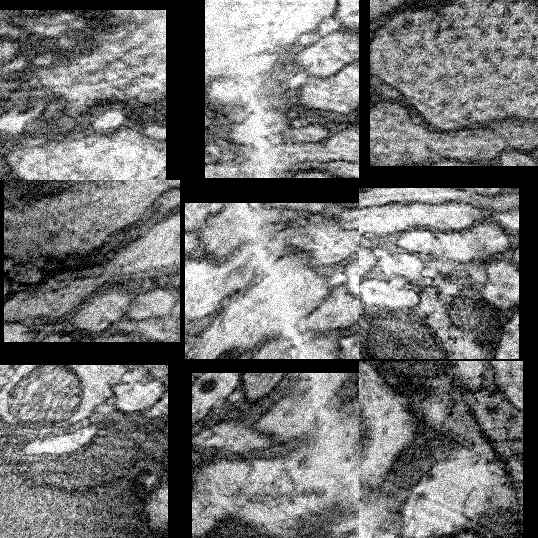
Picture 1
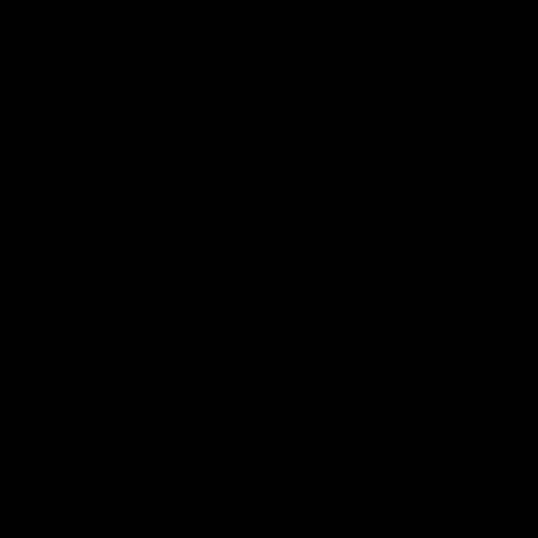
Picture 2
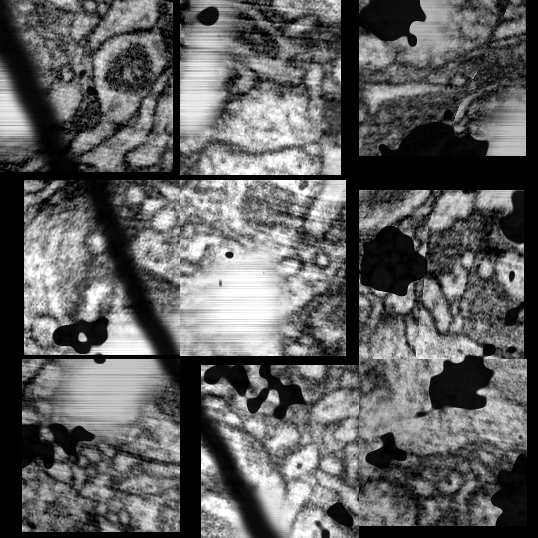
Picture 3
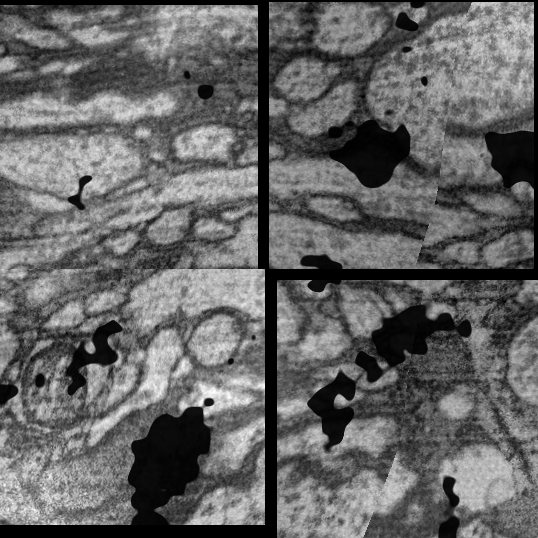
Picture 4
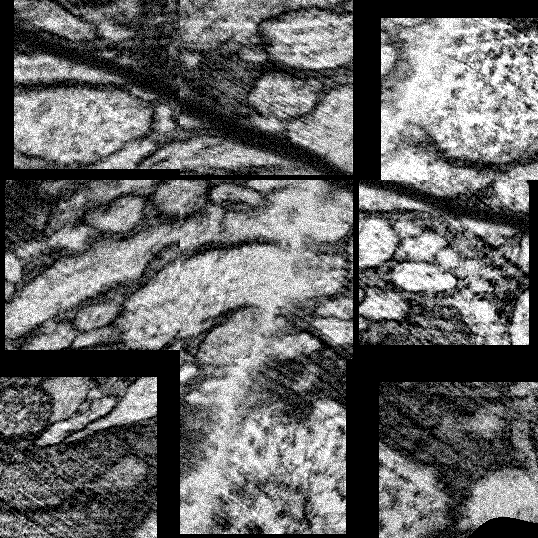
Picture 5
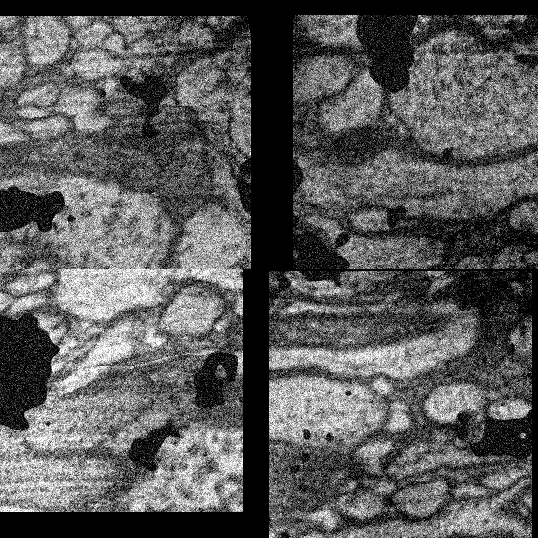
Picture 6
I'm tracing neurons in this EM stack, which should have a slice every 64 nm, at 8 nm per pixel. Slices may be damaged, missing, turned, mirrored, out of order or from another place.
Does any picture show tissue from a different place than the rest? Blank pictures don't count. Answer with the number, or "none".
3

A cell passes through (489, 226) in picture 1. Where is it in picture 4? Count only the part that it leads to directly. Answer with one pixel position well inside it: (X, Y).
(519, 245)

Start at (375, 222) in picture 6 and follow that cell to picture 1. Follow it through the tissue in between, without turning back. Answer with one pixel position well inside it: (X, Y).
(352, 171)

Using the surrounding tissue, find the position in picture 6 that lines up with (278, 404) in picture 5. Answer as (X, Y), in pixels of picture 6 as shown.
(26, 180)

